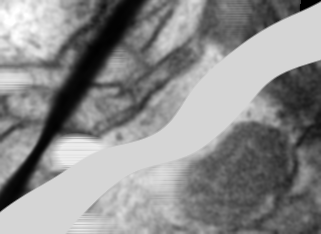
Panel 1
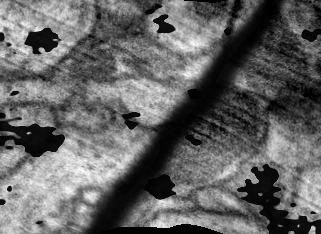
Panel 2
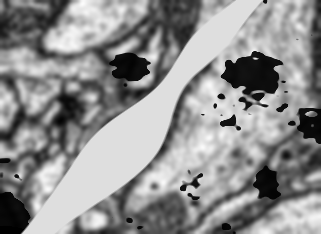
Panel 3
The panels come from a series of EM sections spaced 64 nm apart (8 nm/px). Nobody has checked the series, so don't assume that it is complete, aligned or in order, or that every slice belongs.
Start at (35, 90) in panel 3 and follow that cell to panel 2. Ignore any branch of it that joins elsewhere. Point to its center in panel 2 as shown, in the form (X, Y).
(88, 119)

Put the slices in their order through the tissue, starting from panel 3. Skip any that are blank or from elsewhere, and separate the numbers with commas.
3, 1, 2

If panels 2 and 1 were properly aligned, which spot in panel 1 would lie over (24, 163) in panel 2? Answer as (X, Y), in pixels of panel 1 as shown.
(14, 130)

